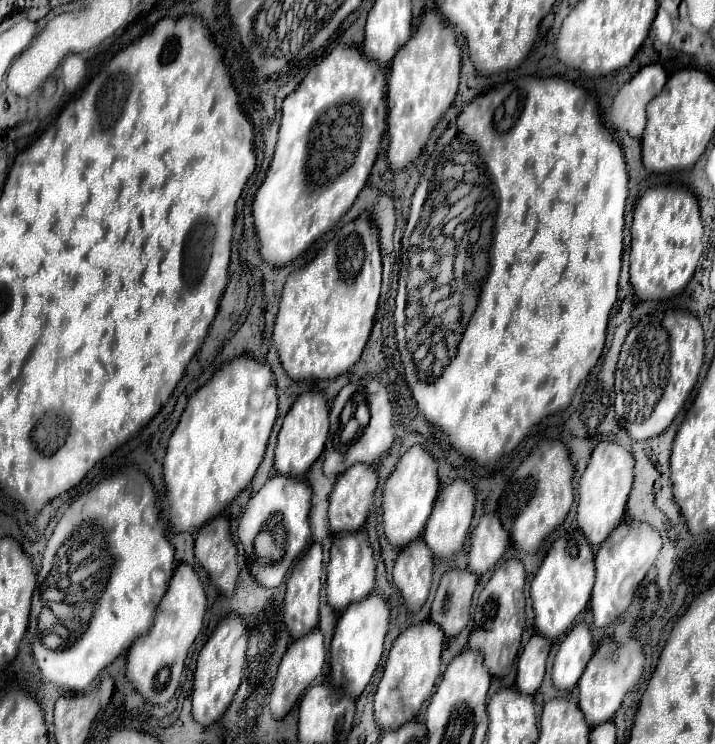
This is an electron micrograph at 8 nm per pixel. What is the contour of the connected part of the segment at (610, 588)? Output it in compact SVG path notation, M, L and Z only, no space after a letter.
M623 521L599 547L595 555L595 587L591 595L591 613L595 627L603 629L611 625L633 601L637 585L643 581L645 573L657 559L661 549L661 537L647 523L627 523Z

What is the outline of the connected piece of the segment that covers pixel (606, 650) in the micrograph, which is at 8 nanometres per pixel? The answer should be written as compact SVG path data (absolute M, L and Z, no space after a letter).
M613 631L605 637L601 647L595 651L591 661L587 663L585 673L579 679L579 709L583 711L587 723L591 727L597 727L599 723L611 721L617 709L623 703L625 693L639 681L643 671L643 649L637 639L633 639L629 633Z

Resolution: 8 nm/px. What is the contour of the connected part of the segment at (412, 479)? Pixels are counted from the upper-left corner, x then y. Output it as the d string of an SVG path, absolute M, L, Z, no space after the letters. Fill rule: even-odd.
M411 447L397 463L395 471L387 479L383 487L383 527L385 537L393 547L405 547L411 539L419 539L423 527L433 511L433 503L437 499L439 479L437 479L437 463L435 459L421 447Z

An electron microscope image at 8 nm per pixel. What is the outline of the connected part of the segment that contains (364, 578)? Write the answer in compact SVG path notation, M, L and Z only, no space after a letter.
M365 531L355 533L343 533L335 535L335 541L331 545L331 559L327 565L327 603L335 611L345 611L351 603L357 603L359 599L365 599L375 587L375 559L373 549L367 543Z

